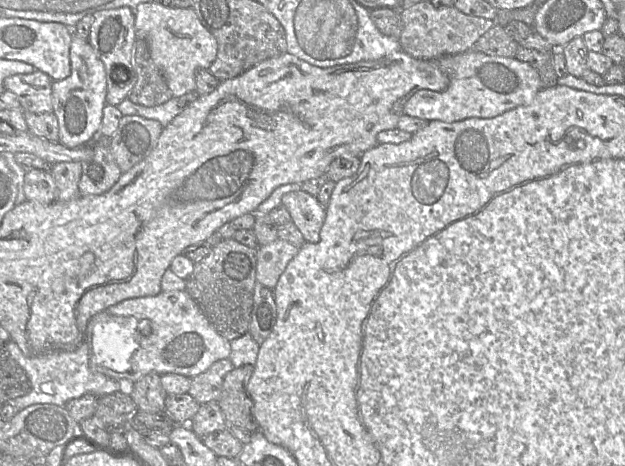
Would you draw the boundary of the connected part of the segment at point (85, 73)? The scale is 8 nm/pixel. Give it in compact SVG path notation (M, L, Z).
M75 33L70 45L71 73L62 80L52 82L53 113L59 125L59 142L68 148L92 146L92 141L100 136L103 108L106 105L106 75L103 62L88 40Z

